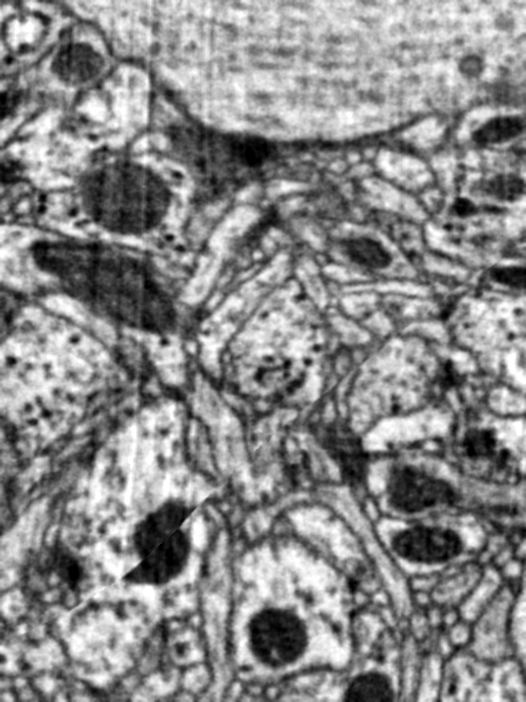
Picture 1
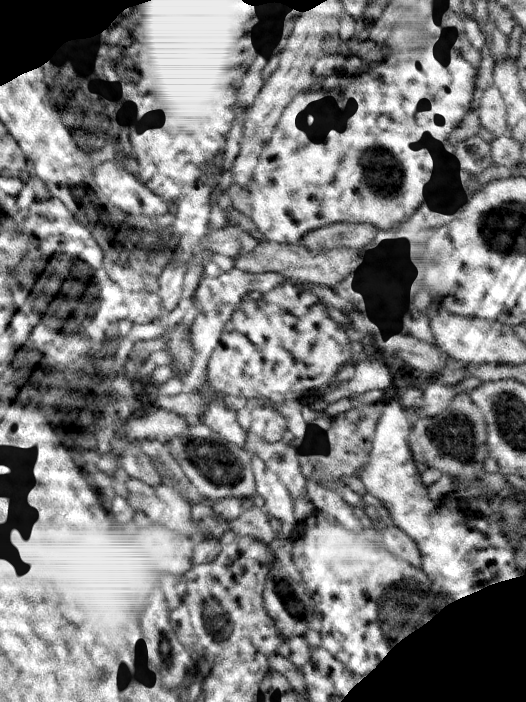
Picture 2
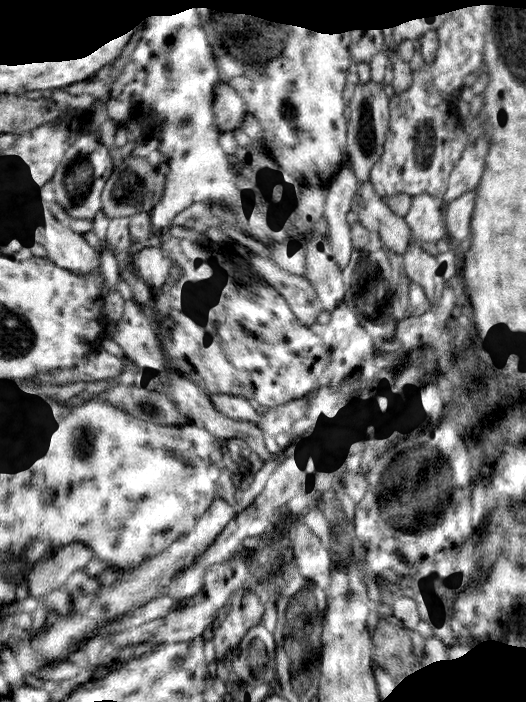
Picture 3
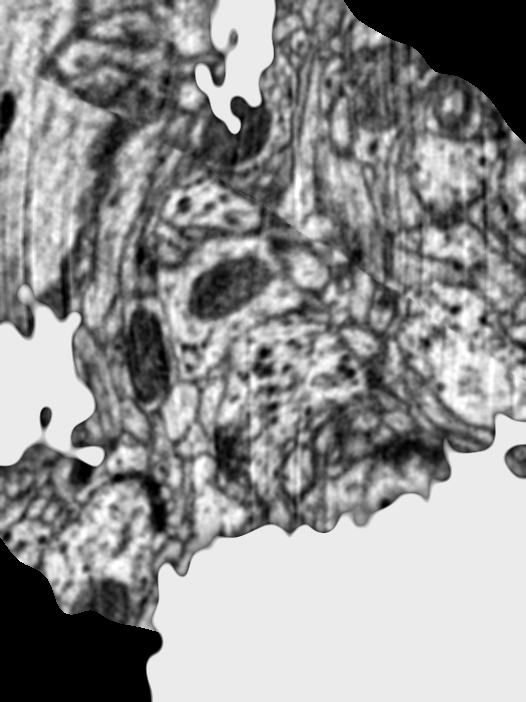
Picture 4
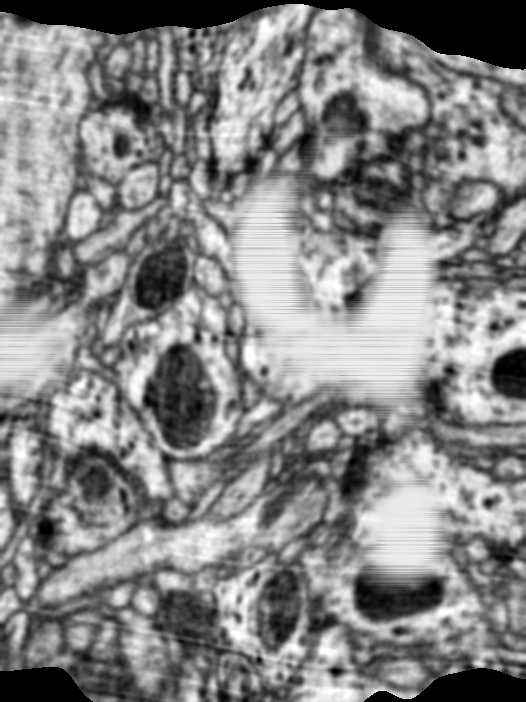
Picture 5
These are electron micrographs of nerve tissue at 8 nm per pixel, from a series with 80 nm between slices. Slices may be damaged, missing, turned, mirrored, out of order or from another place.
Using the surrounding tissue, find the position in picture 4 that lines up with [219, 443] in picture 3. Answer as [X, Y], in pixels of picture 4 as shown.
[393, 328]

